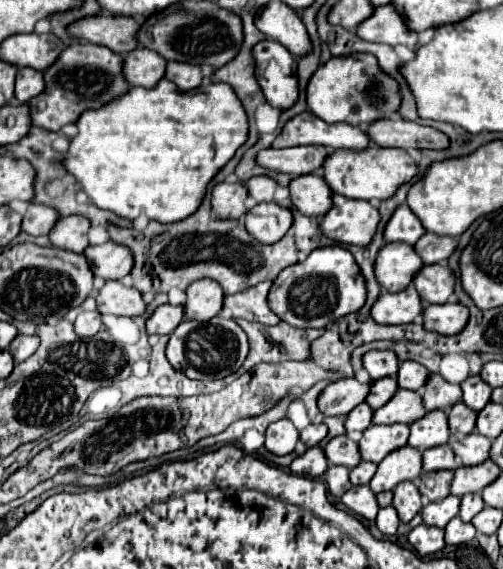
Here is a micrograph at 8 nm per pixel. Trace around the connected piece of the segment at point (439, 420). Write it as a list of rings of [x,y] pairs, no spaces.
[[[436,409],[420,417],[410,425],[410,439],[408,445],[416,449],[430,449],[436,445],[444,445],[448,441],[448,421],[446,411]]]

